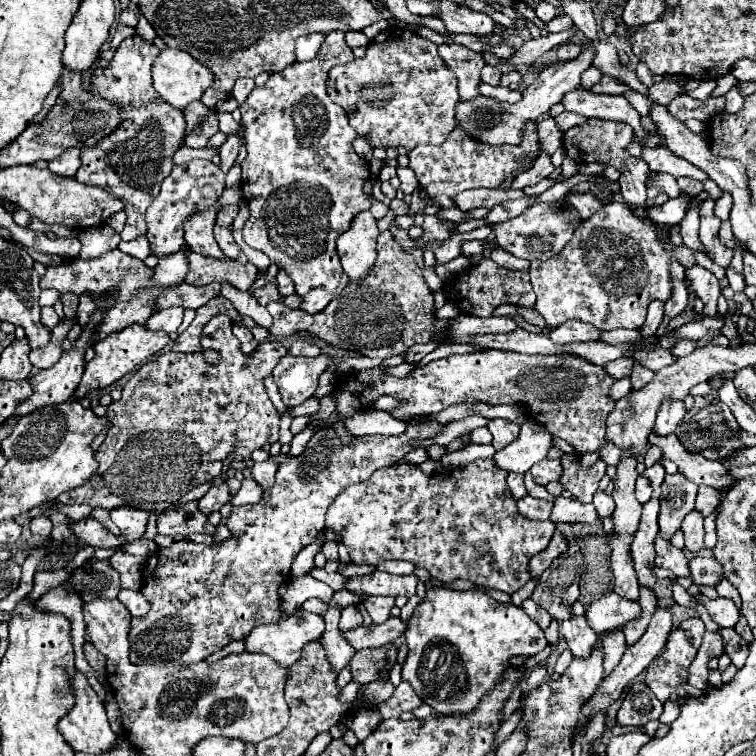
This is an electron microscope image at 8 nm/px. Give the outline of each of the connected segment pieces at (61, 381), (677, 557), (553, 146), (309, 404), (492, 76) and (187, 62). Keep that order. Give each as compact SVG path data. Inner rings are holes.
M101 308L95 310L95 314L91 316L91 322L83 328L83 334L79 340L75 340L75 350L69 350L69 352L63 352L61 360L57 364L53 364L51 368L47 370L39 370L35 376L29 378L29 384L33 388L33 394L29 398L25 398L13 412L13 416L27 416L27 414L33 414L33 412L39 412L43 410L45 406L57 406L57 404L63 404L67 402L75 388L79 386L79 380L81 380L81 374L83 374L83 368L85 368L85 360L83 360L83 354L85 354L85 348L91 346L93 342L93 324L97 324L97 320L101 320L105 312L101 312Z
M657 536L655 538L655 552L657 552L657 558L655 558L657 566L671 570L675 576L689 576L689 564L687 564L685 554L679 548L671 546L671 542Z
M547 118L547 120L537 122L537 138L539 138L539 154L545 152L551 156L557 148L561 148L563 132L559 130L553 118Z
M308 398L300 404L299 406L295 407L292 410L292 417L295 418L297 416L306 415L306 414L313 414L319 410L320 407L320 398Z
M485 66L485 68L481 70L481 80L483 80L485 84L497 86L499 80L501 80L501 70L495 68L495 66Z
M163 48L153 62L153 86L175 108L201 98L211 82L211 72L177 48Z

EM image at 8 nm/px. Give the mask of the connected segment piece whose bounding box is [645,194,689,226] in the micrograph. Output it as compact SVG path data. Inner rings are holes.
M679 196L679 198L673 198L669 202L665 202L663 206L649 206L645 212L647 212L647 218L655 224L665 224L665 226L675 226L683 220L683 214L687 210L687 202L689 202L689 196Z

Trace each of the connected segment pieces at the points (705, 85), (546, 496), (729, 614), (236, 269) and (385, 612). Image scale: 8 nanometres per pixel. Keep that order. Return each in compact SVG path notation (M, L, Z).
M713 80L711 82L701 82L699 88L695 88L695 90L681 90L681 94L687 94L687 96L697 98L697 100L707 100L711 96L711 92L715 90L715 86L717 84Z
M527 472L525 474L524 482L528 495L543 500L553 500L553 496L547 492L544 486L538 485L534 482L534 479L531 477L530 472Z
M697 594L695 598L701 606L707 608L711 620L717 622L719 628L733 628L737 624L739 610L733 604L733 600L729 600L729 598L713 598L711 600L711 598L705 598L703 594Z
M187 252L189 272L185 282L193 286L205 286L209 282L229 282L241 290L241 286L251 286L257 278L257 266L247 262L241 264L231 258L209 258L201 254Z
M369 596L363 600L369 616L373 618L375 624L381 624L389 618L391 608L395 606L395 598L393 596Z

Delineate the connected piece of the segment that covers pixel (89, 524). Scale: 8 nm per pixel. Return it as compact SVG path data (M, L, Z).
M85 518L81 522L71 522L71 530L77 532L77 536L81 536L81 540L85 540L85 544L95 546L95 548L121 548L123 542L117 540L117 536L113 536L109 530L105 530L105 526L101 526L95 518Z

